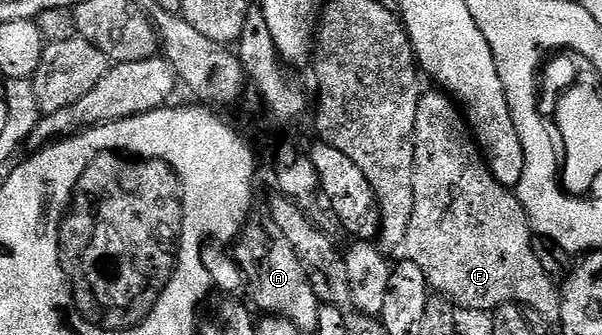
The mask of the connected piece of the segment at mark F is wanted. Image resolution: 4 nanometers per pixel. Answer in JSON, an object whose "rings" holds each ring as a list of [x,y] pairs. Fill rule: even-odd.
{"rings":[[[433,90],[419,98],[416,109],[414,204],[405,258],[420,265],[427,284],[461,310],[490,313],[505,303],[561,304],[559,284],[544,273],[532,249],[534,235],[518,196],[492,177],[454,100]]]}

